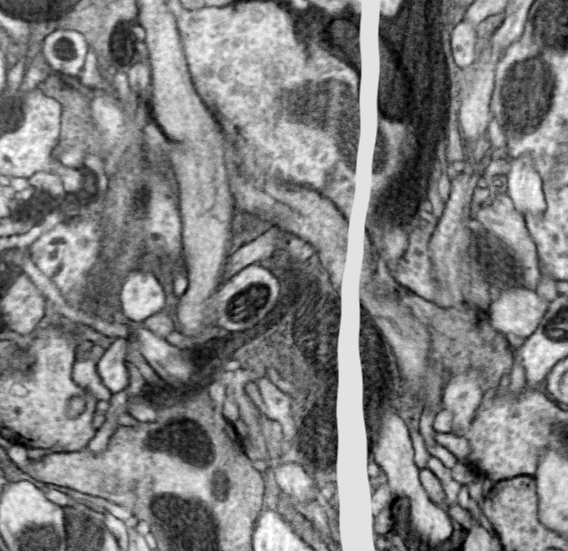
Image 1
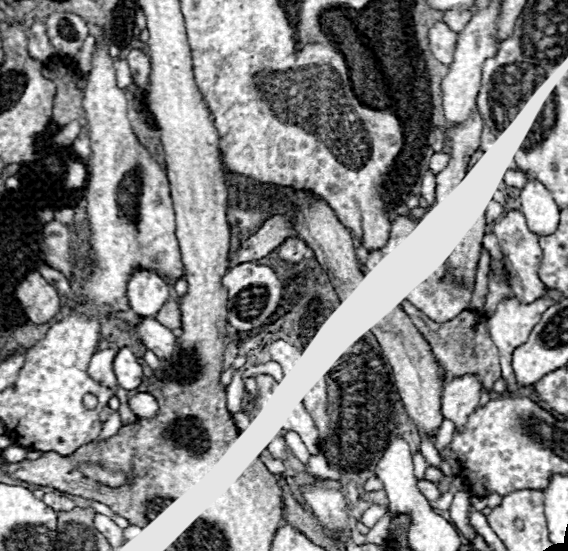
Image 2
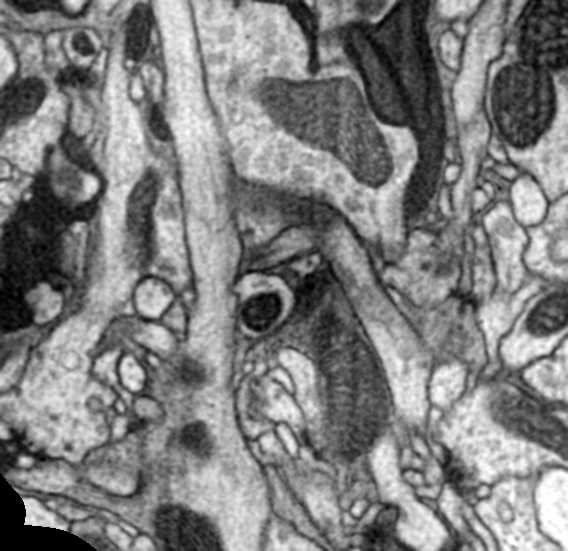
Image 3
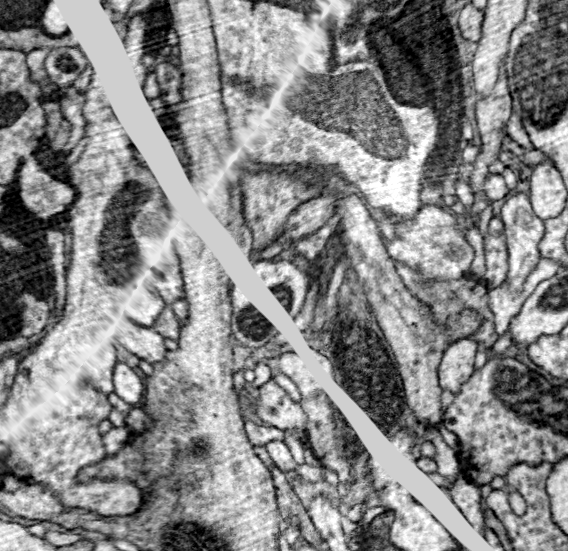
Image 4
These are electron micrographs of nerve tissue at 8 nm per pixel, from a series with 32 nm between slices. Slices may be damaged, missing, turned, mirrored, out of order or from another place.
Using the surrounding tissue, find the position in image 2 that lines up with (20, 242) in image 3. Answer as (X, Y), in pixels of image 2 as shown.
(8, 232)

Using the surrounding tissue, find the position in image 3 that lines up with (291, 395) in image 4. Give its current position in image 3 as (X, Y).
(286, 389)

